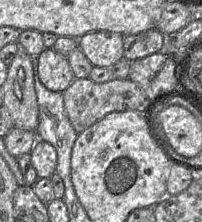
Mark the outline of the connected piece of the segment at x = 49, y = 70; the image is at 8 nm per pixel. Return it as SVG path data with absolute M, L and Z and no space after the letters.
M45 48L38 55L38 76L48 90L61 93L75 79L68 59L53 48Z

